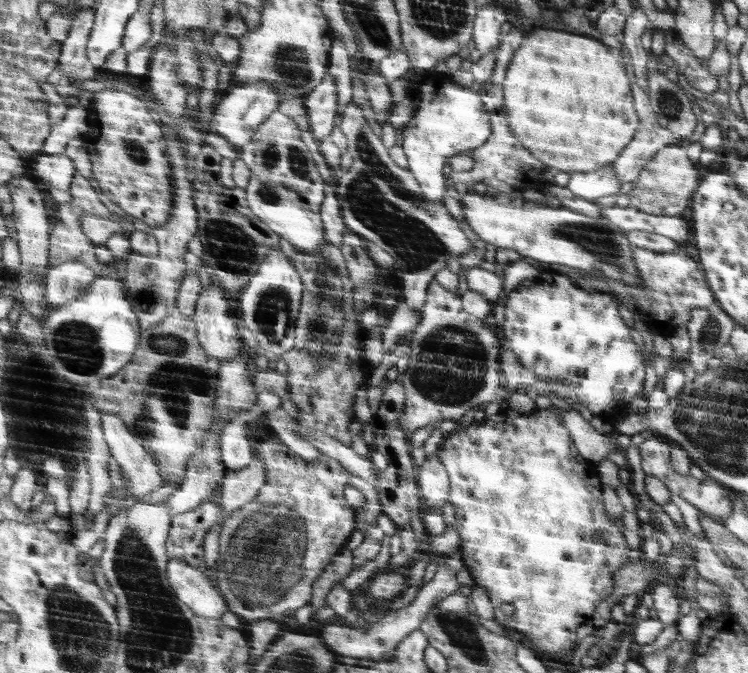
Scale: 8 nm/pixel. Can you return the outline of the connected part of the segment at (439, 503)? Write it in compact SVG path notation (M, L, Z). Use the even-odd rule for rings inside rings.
M435 454L416 467L417 483L425 510L441 510L449 500L449 476Z

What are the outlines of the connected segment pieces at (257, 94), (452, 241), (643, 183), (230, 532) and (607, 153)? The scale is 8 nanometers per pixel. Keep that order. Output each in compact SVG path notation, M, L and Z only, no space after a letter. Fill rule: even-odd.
M251 82L246 86L238 88L230 87L226 100L220 101L214 108L214 120L211 120L212 132L218 132L228 138L234 146L244 146L250 142L252 134L256 132L256 126L262 124L272 112L276 111L282 98L277 94L275 88L269 82Z
M351 100L346 105L340 114L338 125L347 138L347 152L353 158L349 169L344 174L337 175L335 181L335 194L344 224L350 232L373 242L392 256L401 270L398 276L402 280L402 288L397 293L398 296L403 296L408 306L422 308L426 304L427 286L434 280L435 274L447 268L449 263L458 262L459 256L472 250L472 238L468 238L468 230L460 226L460 218L452 217L452 208L424 198L418 179L408 168L400 167L388 155L388 149L382 145L381 137L374 134L362 109L354 101Z
M676 144L668 145L651 156L638 176L624 190L625 195L630 198L629 204L646 214L656 216L676 216L684 212L700 184L698 170L694 168L692 160L688 160L686 156L687 147ZM632 184L634 186L630 186Z
M274 436L255 445L254 450L256 450L256 453L260 455L260 459L262 459L264 465L266 465L265 483L259 488L258 494L250 503L241 506L228 516L221 535L222 554L215 564L215 572L214 570L210 571L215 575L218 587L228 598L228 610L238 615L241 620L244 620L243 623L248 624L252 621L268 619L276 619L283 623L283 620L286 620L286 618L295 618L294 612L296 612L298 608L302 608L302 606L306 606L306 604L311 604L308 594L313 594L312 584L315 584L314 580L318 580L318 578L324 574L324 570L327 570L328 566L330 566L332 558L335 558L336 554L340 554L340 552L345 549L344 546L348 544L348 538L350 538L352 532L354 532L354 528L356 528L356 526L354 526L354 524L356 524L356 522L354 522L354 511L346 506L343 495L344 489L349 484L349 475L340 462L324 454L321 454L320 458L317 458L316 455L312 455L315 459L312 457L311 460L304 461L304 458L291 452L285 443L280 442L280 440L278 440L277 437L274 438Z
M538 30L529 34L520 46L520 54L516 54L516 62L512 62L512 70L507 70L503 95L507 121L512 122L511 130L516 130L515 135L524 142L523 146L554 171L592 172L611 164L634 140L638 128L630 80L624 66L608 46L592 40L591 36L578 36L578 32Z

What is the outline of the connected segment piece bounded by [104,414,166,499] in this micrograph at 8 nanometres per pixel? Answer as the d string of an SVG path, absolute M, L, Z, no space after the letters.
M106 414L104 416L104 433L105 440L111 448L114 460L118 462L122 468L122 474L128 479L128 492L133 492L133 496L138 499L145 497L157 488L162 488L166 485L162 476L162 463L159 462L160 456L150 452L143 446L141 441L128 430L126 422L114 414Z

